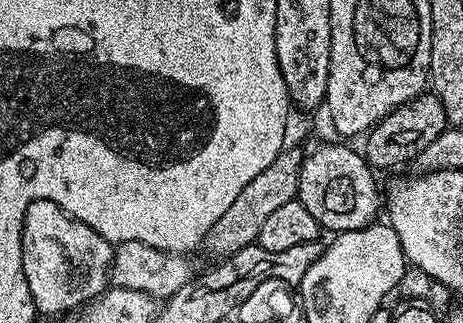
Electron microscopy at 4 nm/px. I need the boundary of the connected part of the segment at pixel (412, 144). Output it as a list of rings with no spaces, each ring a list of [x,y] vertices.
[[[433,92],[423,93],[405,105],[395,108],[364,135],[365,160],[378,171],[385,170],[388,166],[401,166],[404,162],[412,163],[417,155],[423,152],[423,148],[427,148],[427,144],[435,140],[435,136],[442,134],[446,128],[443,104]]]

